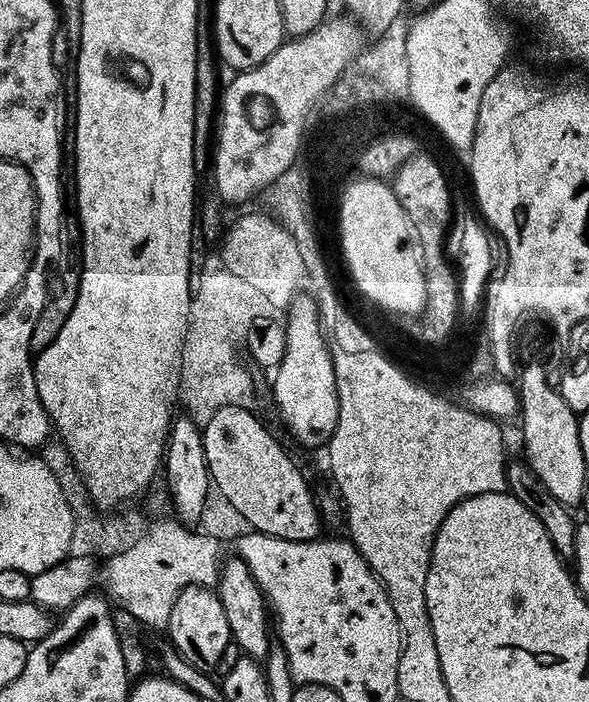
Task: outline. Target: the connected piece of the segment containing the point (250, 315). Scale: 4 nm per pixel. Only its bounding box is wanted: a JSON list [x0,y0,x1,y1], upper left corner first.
[180,260,279,428]

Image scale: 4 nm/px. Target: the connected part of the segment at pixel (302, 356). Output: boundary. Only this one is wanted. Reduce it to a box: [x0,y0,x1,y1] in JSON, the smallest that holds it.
[272,294,339,448]

